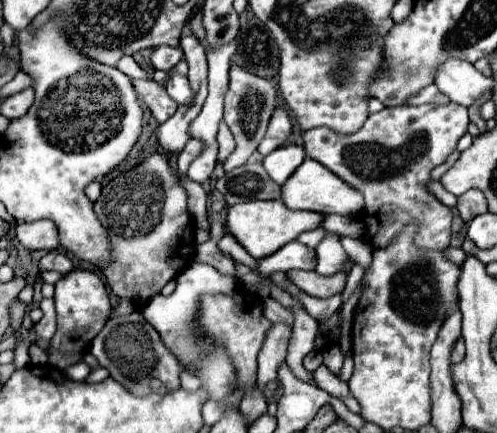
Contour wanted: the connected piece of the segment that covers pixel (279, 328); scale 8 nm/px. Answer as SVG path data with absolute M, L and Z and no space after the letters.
M275 322L269 328L269 334L265 334L263 348L259 352L259 370L257 370L257 386L265 392L265 398L269 400L273 396L273 390L267 390L267 382L277 380L277 368L285 360L287 342L291 336L291 326L285 322Z

